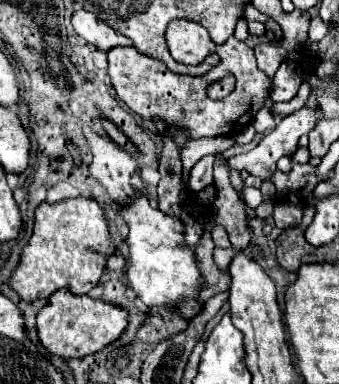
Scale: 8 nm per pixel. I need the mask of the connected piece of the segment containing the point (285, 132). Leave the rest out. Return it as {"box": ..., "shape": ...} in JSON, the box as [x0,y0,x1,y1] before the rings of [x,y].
{"box":[226,107,320,179],"shape":[[[304,107],[304,109],[300,109],[300,111],[296,111],[296,113],[288,115],[288,117],[284,117],[270,133],[266,133],[266,135],[262,137],[262,141],[260,141],[252,151],[242,153],[242,155],[236,155],[236,157],[230,157],[230,159],[226,161],[226,167],[228,167],[230,171],[232,171],[232,169],[238,171],[238,173],[248,171],[250,175],[258,175],[258,177],[262,177],[262,179],[270,179],[272,173],[276,171],[278,159],[284,157],[284,155],[292,155],[292,153],[298,149],[298,139],[300,139],[304,133],[310,133],[312,127],[314,127],[318,121],[320,121],[320,113],[314,113],[312,109]]]}

